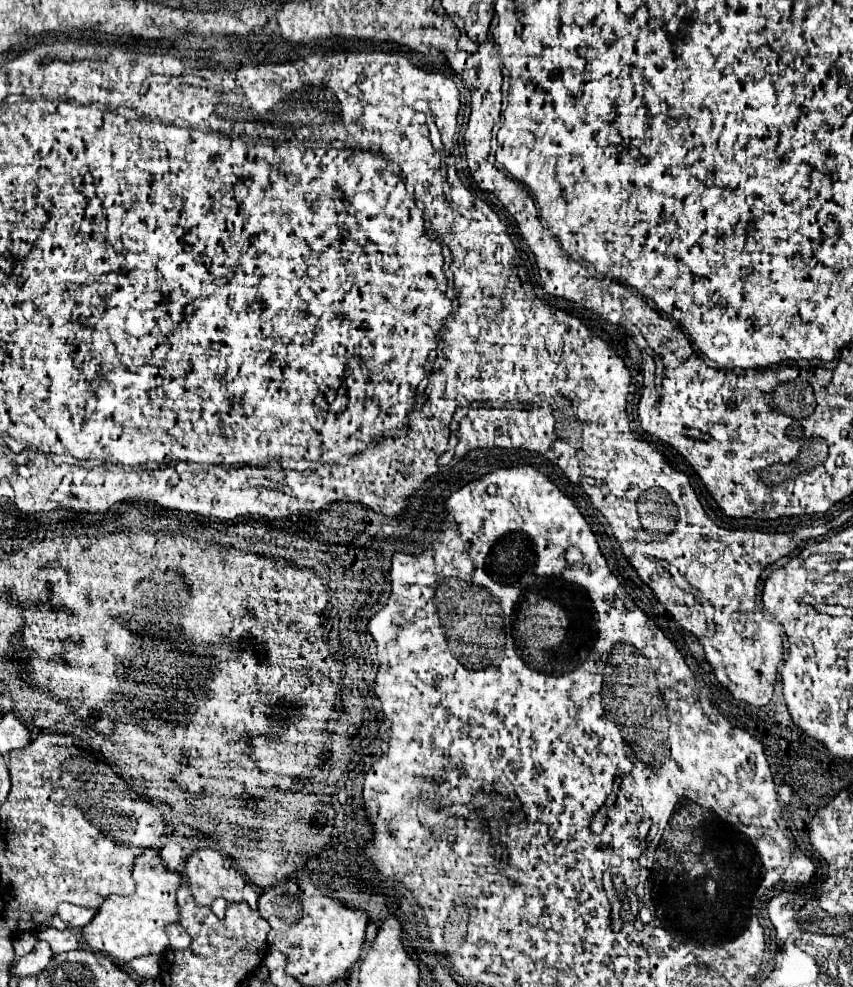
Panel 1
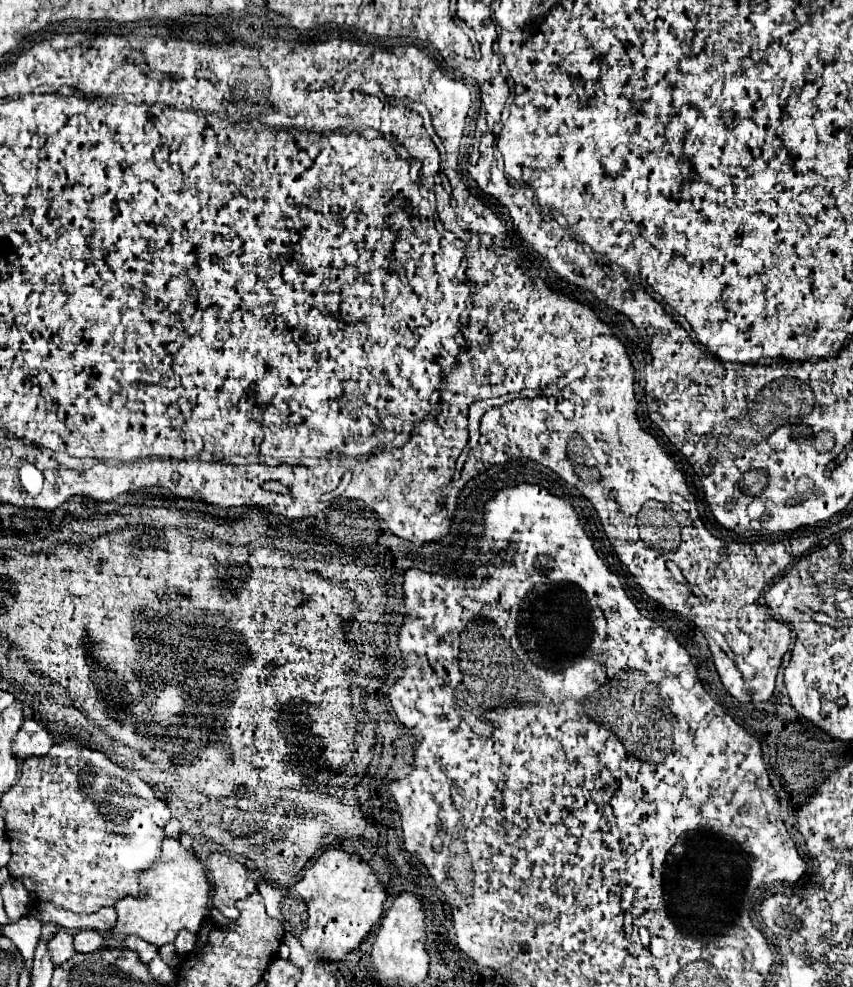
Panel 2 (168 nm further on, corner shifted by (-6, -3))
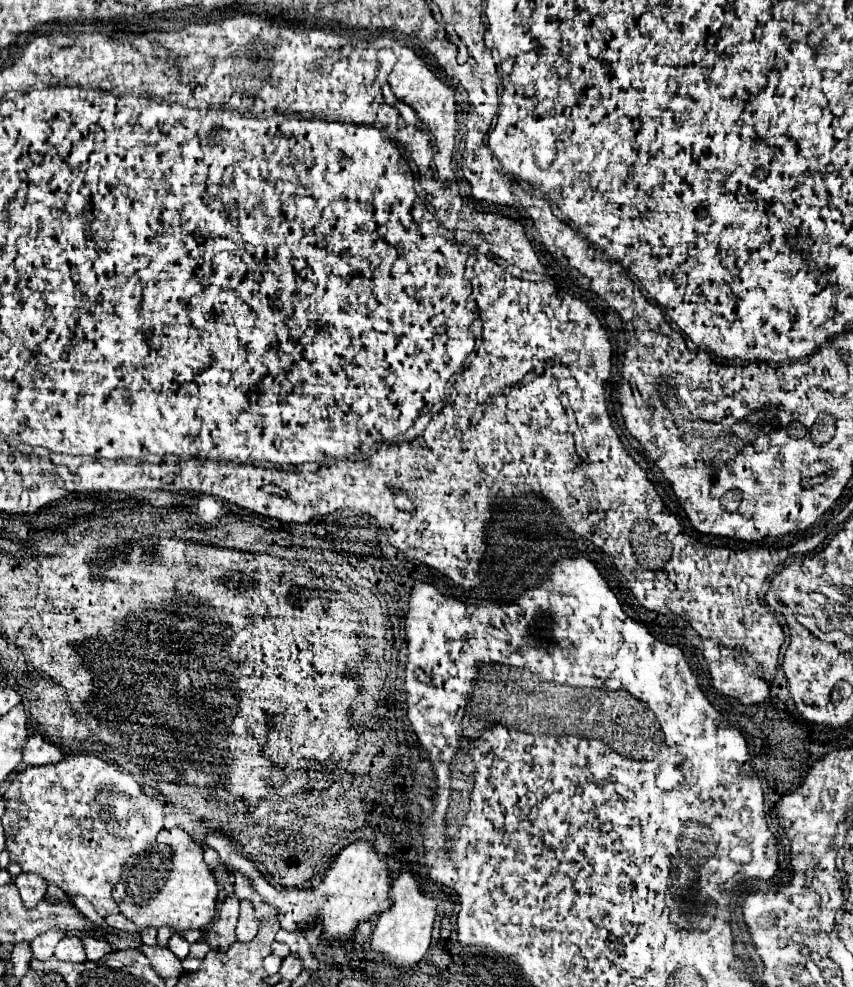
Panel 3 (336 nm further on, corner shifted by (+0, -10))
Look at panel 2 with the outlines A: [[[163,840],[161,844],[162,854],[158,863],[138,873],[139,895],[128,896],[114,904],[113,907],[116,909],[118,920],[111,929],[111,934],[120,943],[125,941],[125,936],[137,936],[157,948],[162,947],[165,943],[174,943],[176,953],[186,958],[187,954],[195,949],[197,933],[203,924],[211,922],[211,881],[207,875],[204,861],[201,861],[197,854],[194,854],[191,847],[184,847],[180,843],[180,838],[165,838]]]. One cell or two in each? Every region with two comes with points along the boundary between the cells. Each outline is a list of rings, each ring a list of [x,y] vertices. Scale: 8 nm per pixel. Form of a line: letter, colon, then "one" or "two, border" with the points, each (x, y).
A: two, border (196, 934), (184, 928), (175, 937), (173, 942)

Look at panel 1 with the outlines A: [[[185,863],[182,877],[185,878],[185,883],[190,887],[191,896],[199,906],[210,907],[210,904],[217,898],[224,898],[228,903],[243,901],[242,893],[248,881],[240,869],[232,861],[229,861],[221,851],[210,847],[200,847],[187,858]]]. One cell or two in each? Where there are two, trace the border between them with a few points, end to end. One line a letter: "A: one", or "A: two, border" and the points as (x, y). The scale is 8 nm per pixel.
A: one

